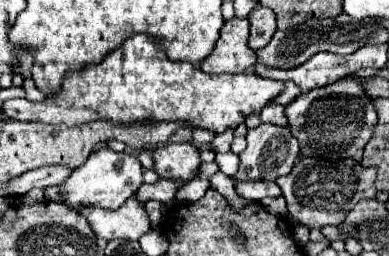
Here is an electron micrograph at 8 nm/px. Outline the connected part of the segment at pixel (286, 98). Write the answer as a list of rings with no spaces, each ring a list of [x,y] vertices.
[[[284,82],[284,92],[282,92],[278,98],[274,98],[272,102],[286,106],[286,104],[290,104],[298,94],[300,94],[300,90],[298,90],[298,86],[296,86],[294,82]]]

